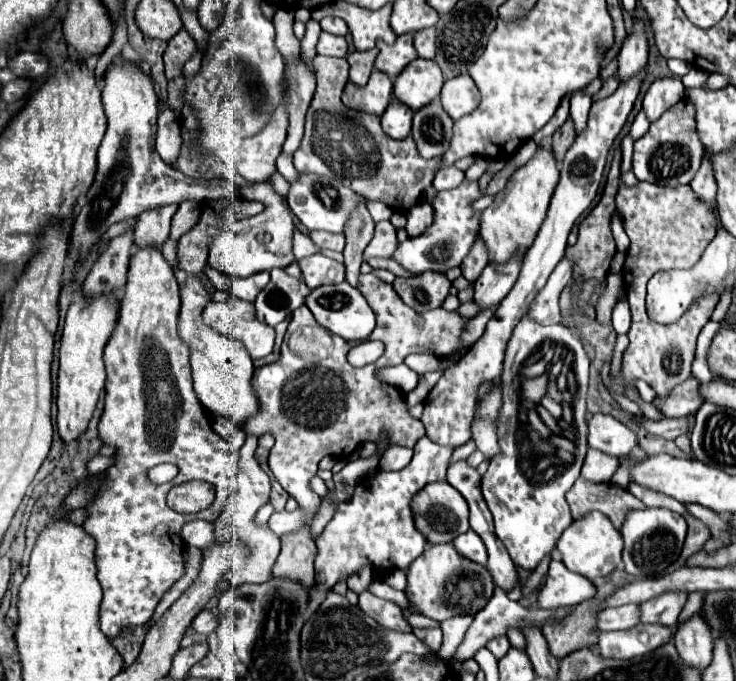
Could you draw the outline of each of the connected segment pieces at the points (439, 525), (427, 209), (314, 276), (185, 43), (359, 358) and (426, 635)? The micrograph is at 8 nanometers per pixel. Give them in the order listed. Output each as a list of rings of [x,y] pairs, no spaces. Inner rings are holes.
[[[447,481],[433,483],[421,489],[421,493],[413,497],[413,513],[417,513],[417,529],[425,533],[425,539],[431,545],[451,543],[457,535],[469,531],[469,509],[465,505],[465,499]]]
[[[421,203],[421,205],[415,205],[413,209],[409,209],[405,229],[411,237],[415,237],[415,235],[421,235],[431,223],[433,223],[433,205]]]
[[[321,253],[303,257],[297,263],[299,263],[301,271],[303,271],[303,279],[305,279],[305,285],[309,289],[345,281],[345,267],[343,267],[343,263],[339,263],[335,259],[329,259],[325,255],[321,255]]]
[[[181,29],[181,31],[167,43],[167,51],[165,51],[165,55],[163,55],[167,79],[179,77],[179,75],[183,73],[185,61],[187,61],[195,51],[197,51],[195,39],[187,33],[187,29]]]
[[[363,341],[349,351],[347,359],[353,367],[363,367],[381,357],[384,349],[384,344],[380,341]]]
[[[413,629],[413,635],[427,645],[427,649],[433,649],[433,653],[441,647],[441,629]]]

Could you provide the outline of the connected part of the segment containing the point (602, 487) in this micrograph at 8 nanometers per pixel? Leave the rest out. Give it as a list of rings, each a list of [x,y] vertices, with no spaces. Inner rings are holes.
[[[579,477],[573,489],[567,493],[567,503],[571,507],[573,519],[581,519],[591,511],[601,511],[611,519],[615,529],[621,529],[625,513],[633,509],[645,509],[645,505],[627,489],[615,487],[611,483],[591,483],[583,477]]]

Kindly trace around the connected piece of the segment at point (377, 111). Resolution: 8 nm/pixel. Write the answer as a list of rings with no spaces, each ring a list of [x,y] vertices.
[[[373,71],[369,77],[369,83],[365,87],[357,87],[353,83],[345,85],[343,91],[343,103],[349,109],[371,113],[371,115],[383,115],[389,101],[393,99],[393,81],[379,71]]]

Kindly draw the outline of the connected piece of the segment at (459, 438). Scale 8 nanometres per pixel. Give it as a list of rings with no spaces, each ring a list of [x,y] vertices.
[[[647,67],[635,73],[631,79],[623,81],[617,91],[605,99],[593,101],[591,111],[589,111],[589,121],[583,133],[575,137],[575,143],[569,147],[565,153],[563,165],[561,165],[561,179],[557,183],[557,189],[553,193],[553,201],[549,205],[549,213],[531,245],[531,249],[525,255],[519,279],[515,287],[509,291],[509,295],[501,301],[497,313],[491,317],[483,337],[469,349],[467,357],[461,357],[457,365],[449,367],[429,397],[425,399],[425,411],[421,415],[421,423],[427,429],[427,435],[431,441],[437,441],[441,445],[453,445],[459,447],[471,439],[471,423],[473,423],[473,413],[475,413],[475,403],[477,403],[477,387],[485,381],[493,381],[501,377],[503,369],[503,359],[505,359],[505,347],[511,337],[513,327],[519,323],[523,313],[529,309],[533,297],[539,293],[539,289],[545,285],[547,277],[555,269],[555,265],[563,259],[565,247],[567,247],[567,237],[579,219],[579,215],[591,205],[591,201],[597,195],[601,177],[603,177],[603,167],[607,161],[607,153],[613,145],[613,139],[619,135],[623,129],[623,123],[627,121],[633,103],[637,99],[639,87],[647,75]]]

